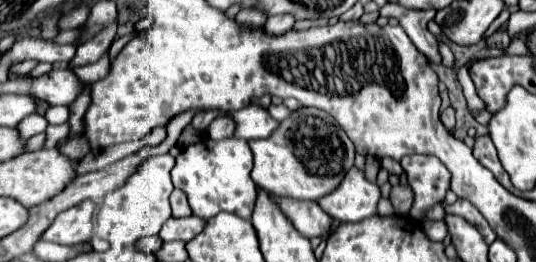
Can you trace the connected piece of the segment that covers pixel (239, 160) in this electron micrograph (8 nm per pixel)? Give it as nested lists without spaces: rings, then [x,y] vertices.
[[[203,137],[197,145],[189,145],[177,157],[177,163],[171,171],[173,185],[187,193],[193,215],[201,219],[211,219],[221,211],[231,211],[243,219],[251,219],[257,185],[249,177],[253,169],[253,153],[243,139],[221,139],[211,141]]]

